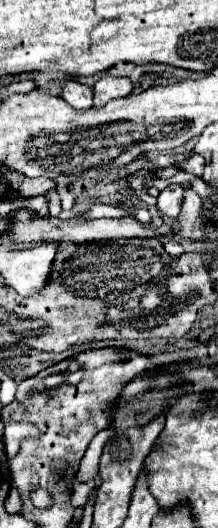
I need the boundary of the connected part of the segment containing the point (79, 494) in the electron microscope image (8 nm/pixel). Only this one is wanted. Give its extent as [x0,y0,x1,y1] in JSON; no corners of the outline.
[72,480,94,508]

